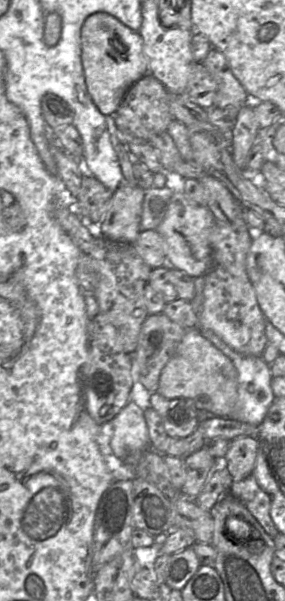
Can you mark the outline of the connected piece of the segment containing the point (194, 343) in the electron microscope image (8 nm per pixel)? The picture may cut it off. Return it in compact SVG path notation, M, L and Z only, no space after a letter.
M196 327L186 331L174 355L163 368L156 392L169 400L193 401L199 413L228 417L235 406L237 390L238 375L233 362Z

